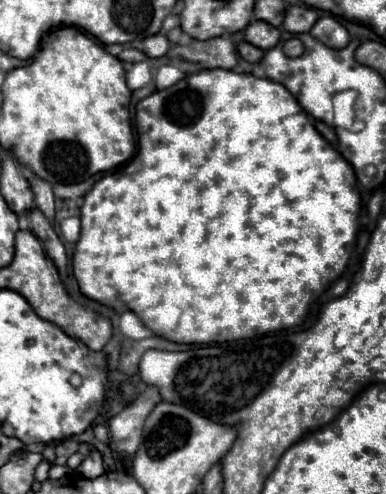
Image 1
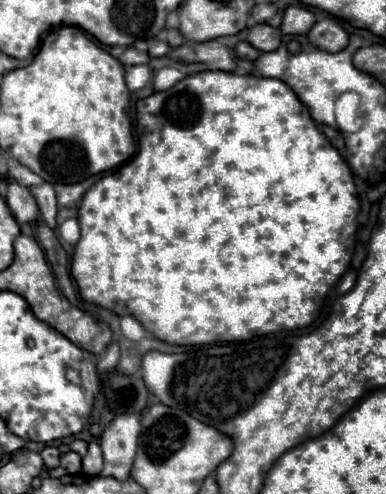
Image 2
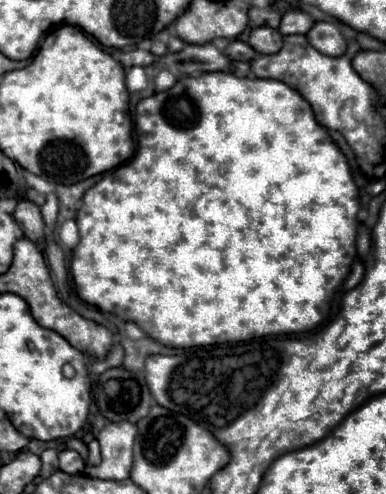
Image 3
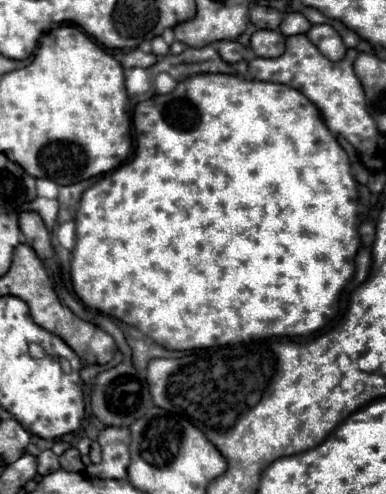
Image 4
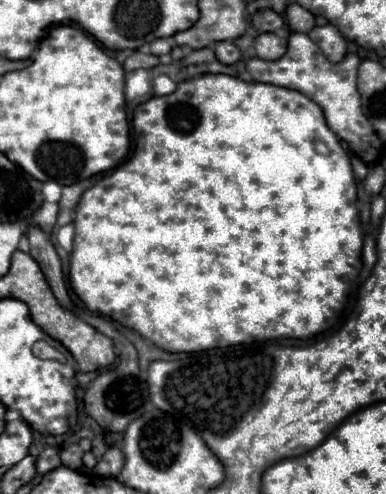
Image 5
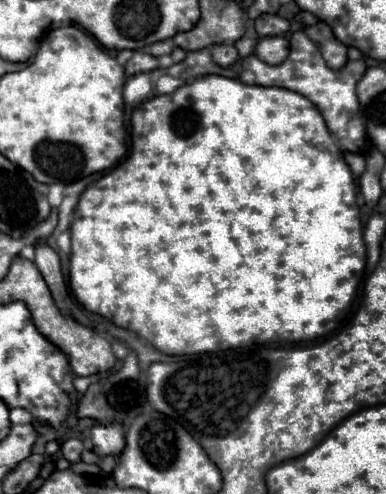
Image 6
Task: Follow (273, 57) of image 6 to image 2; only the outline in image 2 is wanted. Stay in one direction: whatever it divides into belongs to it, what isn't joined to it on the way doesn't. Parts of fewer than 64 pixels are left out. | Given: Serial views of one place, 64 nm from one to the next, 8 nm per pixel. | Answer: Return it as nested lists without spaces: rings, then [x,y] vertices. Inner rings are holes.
[[[256,24],[248,30],[248,42],[260,52],[274,52],[282,42],[282,34],[268,24]]]

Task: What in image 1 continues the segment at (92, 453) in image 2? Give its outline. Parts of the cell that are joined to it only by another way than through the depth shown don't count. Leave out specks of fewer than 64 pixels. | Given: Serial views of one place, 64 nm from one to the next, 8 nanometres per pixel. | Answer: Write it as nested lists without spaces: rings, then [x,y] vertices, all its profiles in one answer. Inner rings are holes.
[[[94,448],[94,450],[82,460],[82,464],[78,466],[78,472],[80,472],[84,478],[96,478],[96,476],[102,476],[102,474],[104,474],[102,454]]]

